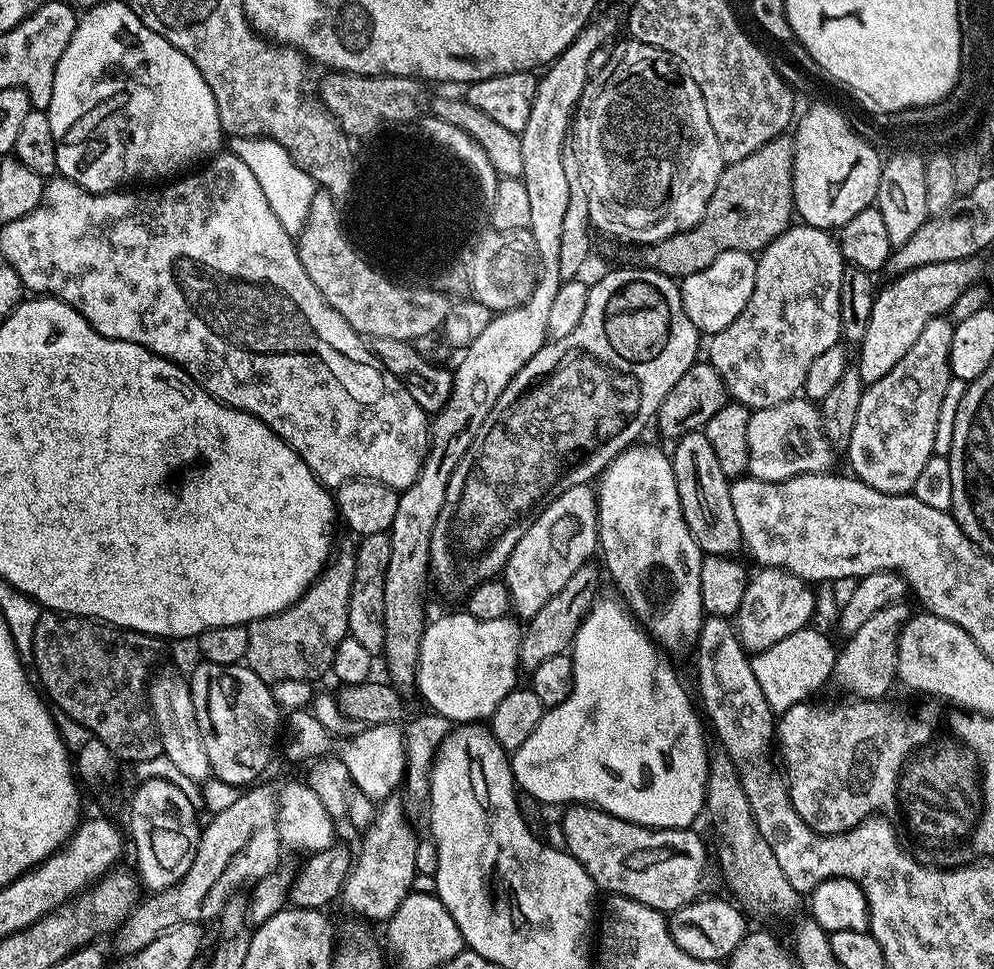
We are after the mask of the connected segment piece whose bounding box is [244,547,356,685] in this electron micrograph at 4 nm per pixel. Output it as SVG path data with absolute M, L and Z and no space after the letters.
M351 547L338 552L329 559L308 591L290 607L272 616L263 616L261 620L251 620L246 626L246 666L254 670L258 678L268 681L269 685L283 680L316 682L323 672L331 669L334 650L338 650L338 642L348 635L348 603L356 565L356 553Z

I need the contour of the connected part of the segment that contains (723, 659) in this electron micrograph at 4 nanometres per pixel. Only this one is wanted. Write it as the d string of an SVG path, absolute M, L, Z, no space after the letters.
M705 615L700 625L700 635L694 641L696 647L696 680L700 683L700 696L704 699L704 708L716 727L716 736L720 739L719 747L733 760L743 762L756 756L774 738L774 713L767 704L766 696L751 669L749 653L743 644L731 619L722 616Z

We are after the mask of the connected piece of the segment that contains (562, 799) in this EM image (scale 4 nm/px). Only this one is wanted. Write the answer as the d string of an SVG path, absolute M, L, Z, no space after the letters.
M597 599L587 611L584 619L580 621L579 628L570 645L572 657L572 689L570 694L558 707L547 709L543 718L538 722L534 734L530 734L530 738L526 738L526 742L522 742L522 746L511 753L510 763L513 781L523 791L528 792L545 805L568 806L575 802L600 808L601 811L628 820L631 824L641 824L643 828L692 828L695 825L696 815L699 812L701 815L706 808L704 791L708 781L708 757L710 755L708 750L704 750L704 732L700 729L700 720L692 710L692 702L688 698L688 692L684 689L683 682L676 677L671 662L663 656L665 653L637 623L627 607L615 599L613 600Z

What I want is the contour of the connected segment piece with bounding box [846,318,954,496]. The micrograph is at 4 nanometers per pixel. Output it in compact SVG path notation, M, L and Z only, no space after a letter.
M948 318L931 320L918 334L918 342L906 350L904 360L890 370L878 382L867 385L862 394L861 406L854 421L853 432L846 445L851 471L857 480L866 482L874 490L886 496L906 496L913 491L918 474L926 467L926 462L934 455L935 431L938 430L939 412L944 407L943 398L950 379L948 351L952 341L953 321Z

